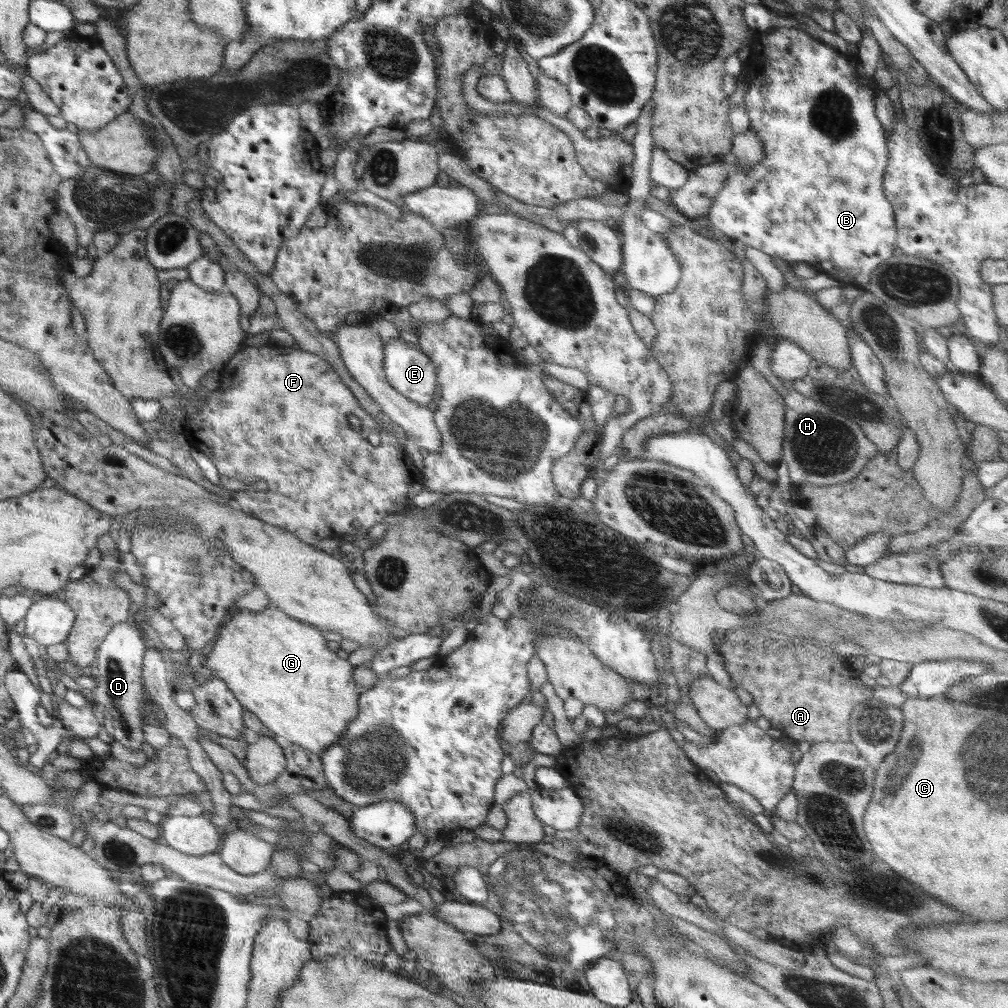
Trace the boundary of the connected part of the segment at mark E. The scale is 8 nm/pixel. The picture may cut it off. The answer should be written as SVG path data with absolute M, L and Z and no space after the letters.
M402 338L390 340L384 344L384 375L388 383L398 389L402 395L420 404L427 405L432 400L433 393L438 391L436 380L436 365L426 356L419 346L406 342Z

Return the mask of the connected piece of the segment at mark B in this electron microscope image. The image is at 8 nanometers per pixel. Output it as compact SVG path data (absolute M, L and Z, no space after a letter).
M792 27L792 54L782 52L782 58L776 60L776 64L768 64L768 70L762 70L749 80L743 106L751 128L760 138L764 146L764 159L749 166L747 172L736 170L728 174L724 187L720 189L714 204L710 207L708 221L718 230L724 232L732 241L740 241L745 246L761 250L770 256L774 255L789 261L791 264L805 262L820 273L832 276L843 286L866 287L870 280L870 274L881 266L888 258L894 255L894 247L897 245L897 232L895 227L895 214L892 204L888 202L883 192L883 177L888 162L888 148L886 146L885 129L880 120L875 116L875 89L872 88L872 78L868 78L866 72L858 60L850 55L842 54L834 47L824 44L812 37L812 32L806 32L800 28Z

